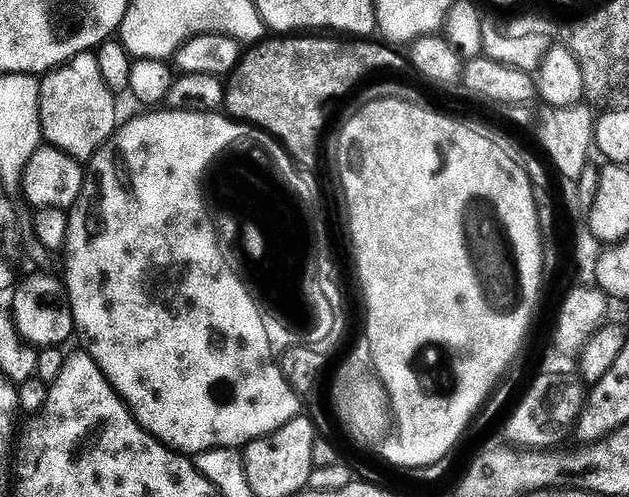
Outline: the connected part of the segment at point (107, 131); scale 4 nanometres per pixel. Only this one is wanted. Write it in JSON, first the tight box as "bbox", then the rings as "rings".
{"bbox":[39,52,120,163],"rings":[[[94,52],[82,53],[40,80],[39,118],[42,140],[65,151],[80,163],[92,160],[112,140],[120,124],[116,94],[101,79],[101,67]]]}

